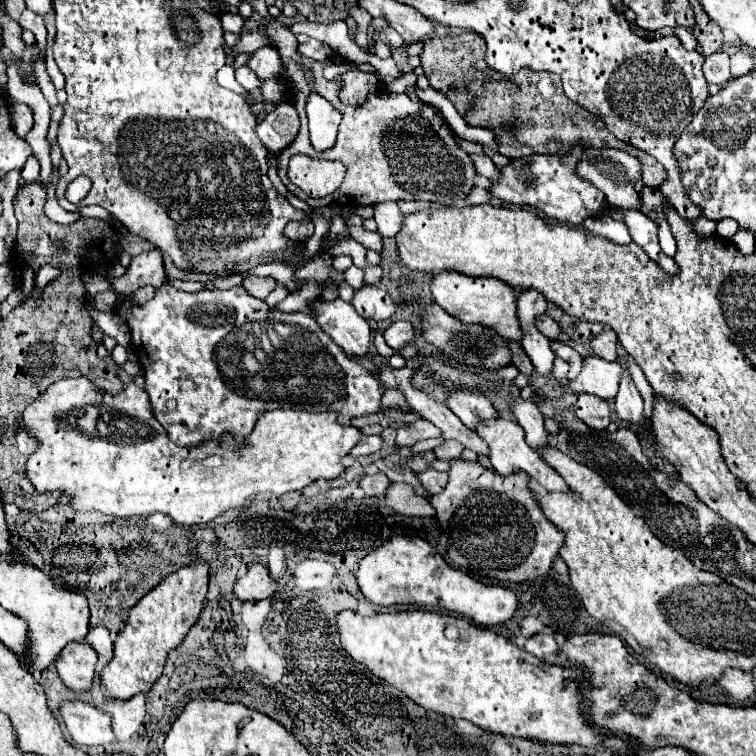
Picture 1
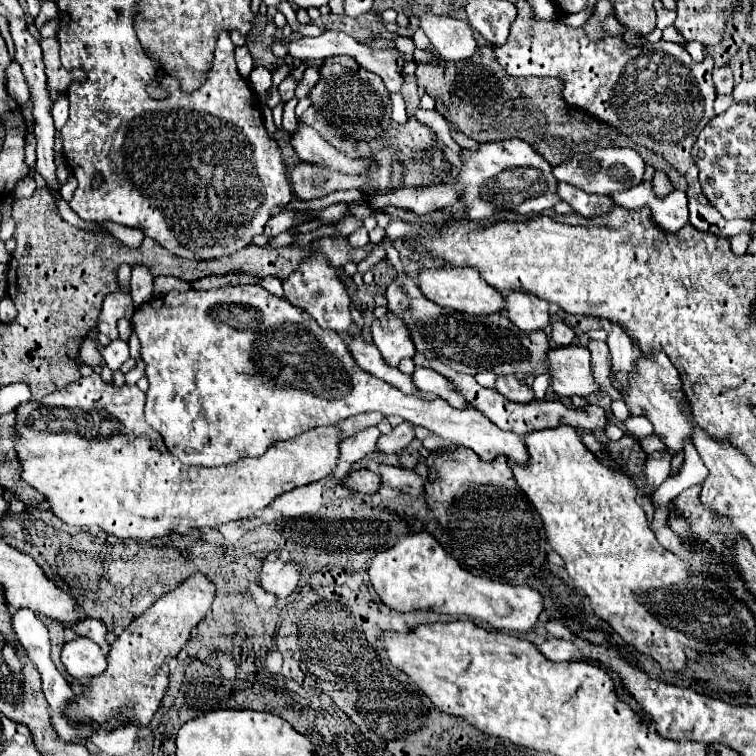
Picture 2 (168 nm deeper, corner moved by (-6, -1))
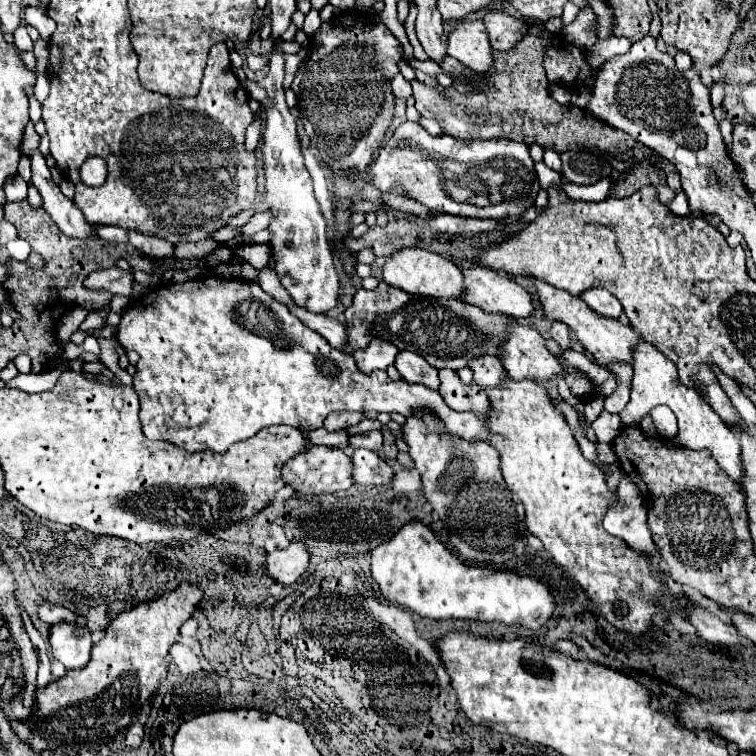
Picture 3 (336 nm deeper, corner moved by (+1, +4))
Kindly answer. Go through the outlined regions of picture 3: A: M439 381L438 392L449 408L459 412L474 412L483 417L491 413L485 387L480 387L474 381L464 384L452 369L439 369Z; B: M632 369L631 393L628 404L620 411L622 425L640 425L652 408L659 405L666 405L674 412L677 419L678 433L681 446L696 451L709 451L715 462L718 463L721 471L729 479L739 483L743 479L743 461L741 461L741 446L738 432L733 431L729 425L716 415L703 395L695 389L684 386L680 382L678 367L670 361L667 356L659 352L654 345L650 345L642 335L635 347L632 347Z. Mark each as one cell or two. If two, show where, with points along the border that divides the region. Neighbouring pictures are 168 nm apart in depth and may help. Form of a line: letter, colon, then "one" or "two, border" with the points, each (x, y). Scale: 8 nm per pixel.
A: one
B: one

